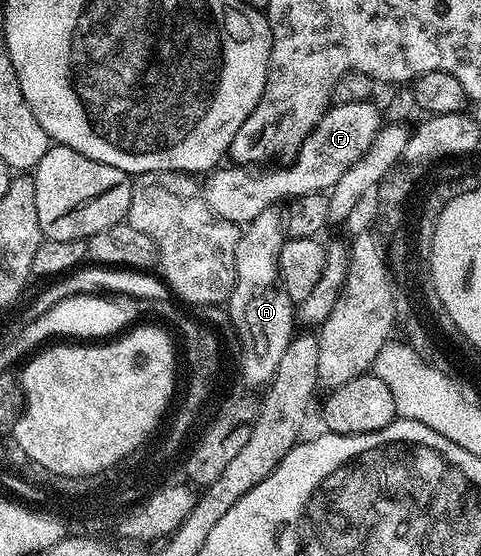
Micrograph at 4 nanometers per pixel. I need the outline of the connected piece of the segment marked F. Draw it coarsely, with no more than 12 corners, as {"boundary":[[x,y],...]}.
{"boundary":[[368,100],[332,105],[288,166],[227,164],[201,186],[246,224],[330,191],[384,125]]}

